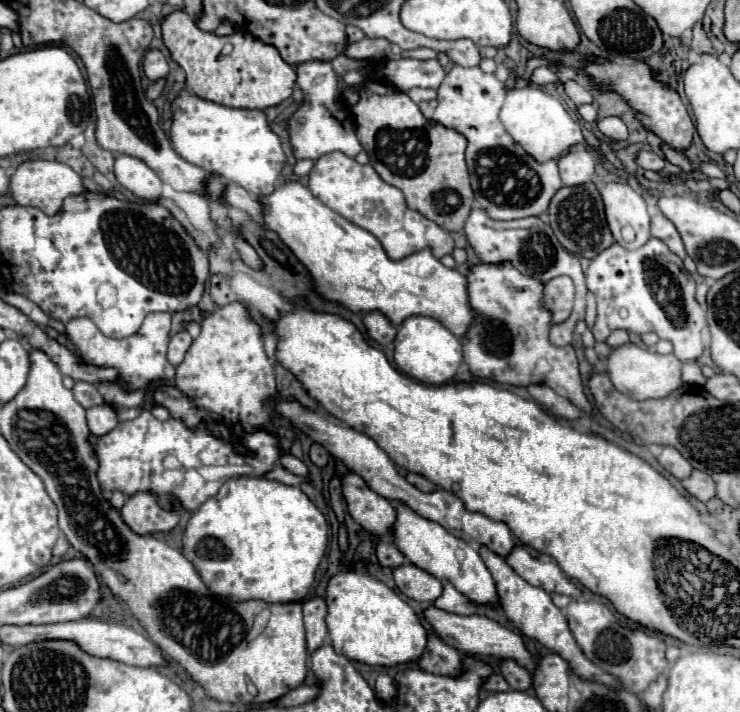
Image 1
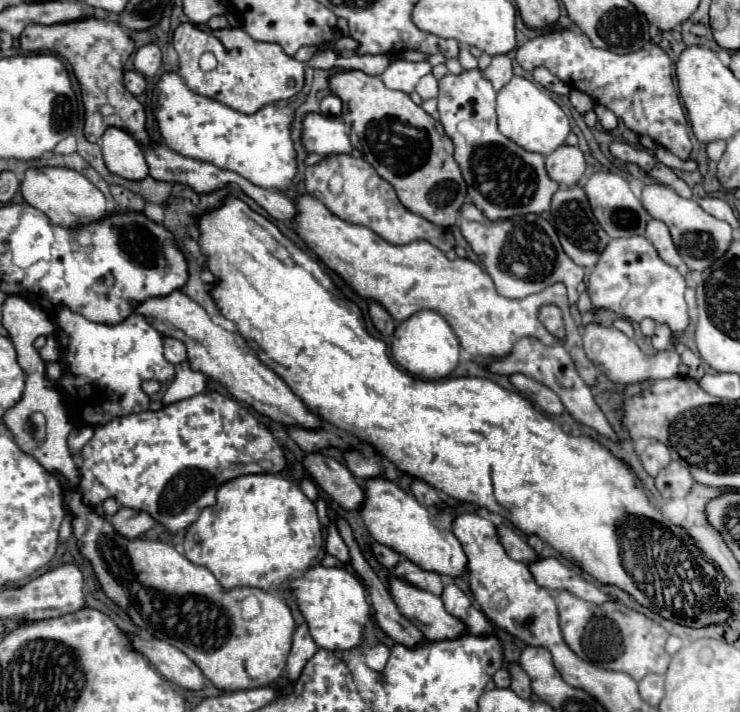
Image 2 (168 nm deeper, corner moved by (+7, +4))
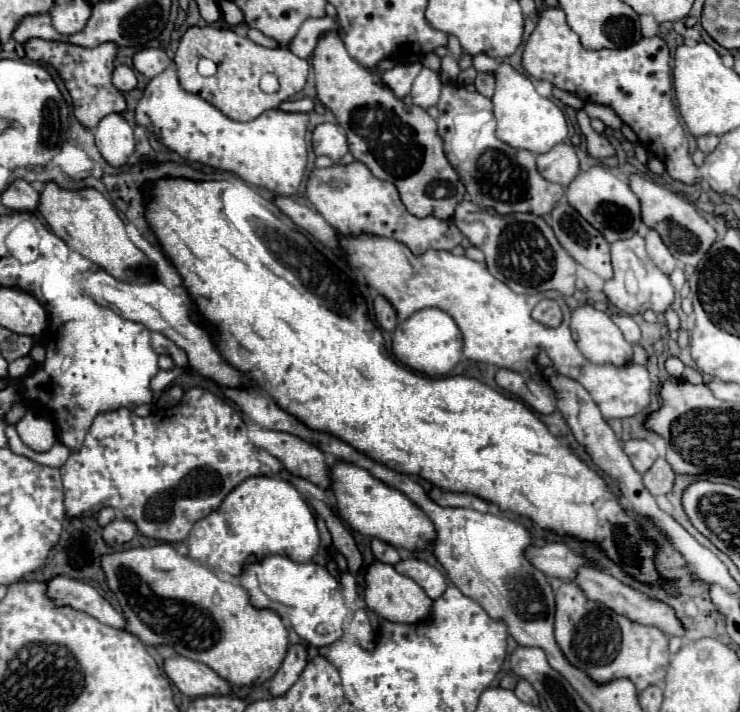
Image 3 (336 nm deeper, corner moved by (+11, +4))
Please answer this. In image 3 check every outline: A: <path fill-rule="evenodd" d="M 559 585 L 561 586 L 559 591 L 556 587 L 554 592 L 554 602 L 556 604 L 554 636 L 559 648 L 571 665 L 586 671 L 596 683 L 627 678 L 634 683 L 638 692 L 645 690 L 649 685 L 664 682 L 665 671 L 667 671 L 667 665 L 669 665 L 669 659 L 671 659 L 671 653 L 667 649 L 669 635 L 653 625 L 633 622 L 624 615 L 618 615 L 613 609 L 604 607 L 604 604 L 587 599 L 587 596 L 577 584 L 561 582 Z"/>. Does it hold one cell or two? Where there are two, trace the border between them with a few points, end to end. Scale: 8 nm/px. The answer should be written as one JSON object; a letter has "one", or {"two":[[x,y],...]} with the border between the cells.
{"A":"one"}

